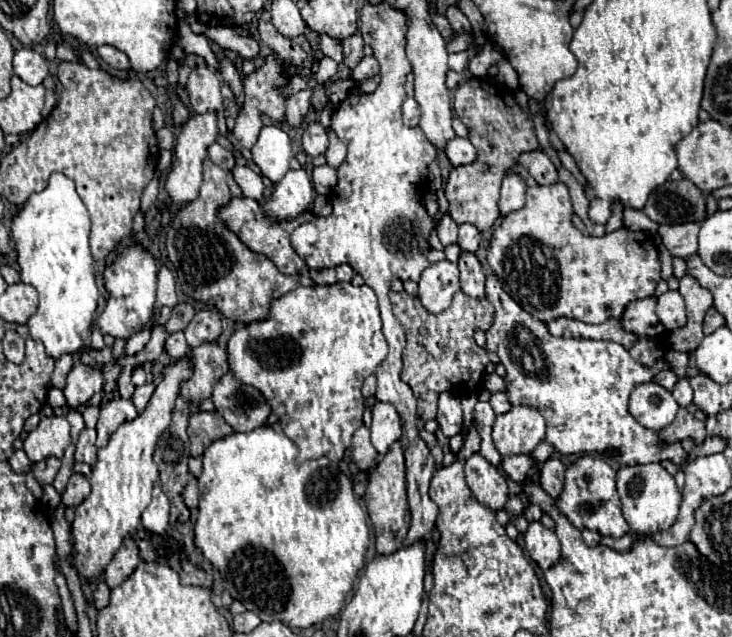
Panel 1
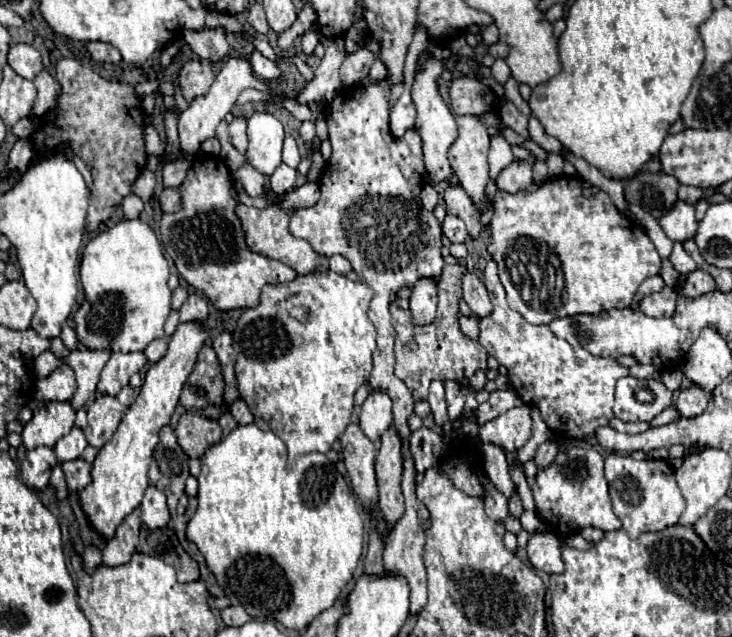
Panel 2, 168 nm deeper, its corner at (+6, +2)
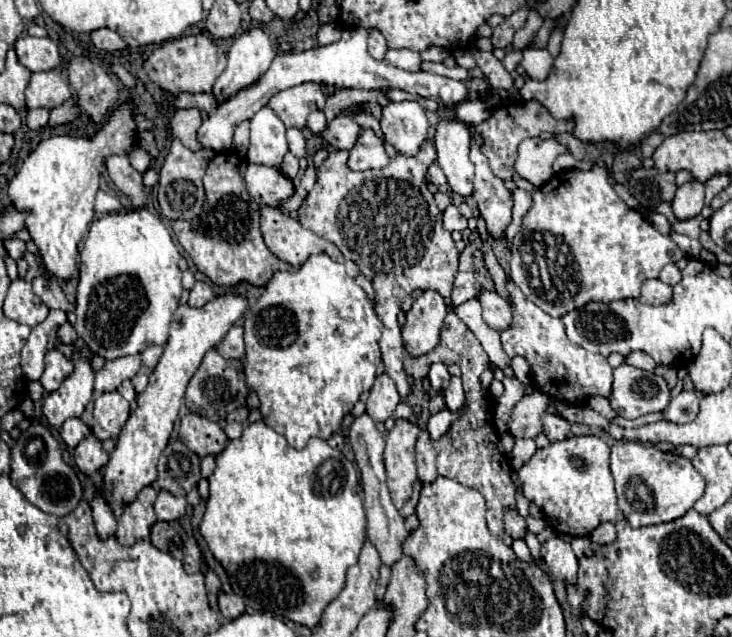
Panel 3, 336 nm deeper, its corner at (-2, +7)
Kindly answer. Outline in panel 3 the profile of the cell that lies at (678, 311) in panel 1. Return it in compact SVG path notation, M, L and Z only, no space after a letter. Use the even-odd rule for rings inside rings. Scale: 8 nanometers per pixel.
M646 280L642 284L642 294L640 294L640 302L642 304L652 304L652 306L660 306L670 302L672 298L672 286L664 284L662 280Z

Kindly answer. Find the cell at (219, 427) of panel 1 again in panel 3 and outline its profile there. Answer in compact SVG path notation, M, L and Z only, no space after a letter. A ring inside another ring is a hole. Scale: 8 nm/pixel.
M186 414L180 422L180 440L184 446L192 452L196 452L200 458L204 456L216 456L220 454L228 438L218 422L212 422L208 418L202 418L198 414Z

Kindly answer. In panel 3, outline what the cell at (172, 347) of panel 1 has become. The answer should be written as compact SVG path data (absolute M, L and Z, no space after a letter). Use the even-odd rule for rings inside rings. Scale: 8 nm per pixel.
M148 346L142 354L142 362L144 362L144 366L148 366L148 368L154 368L156 364L158 364L158 360L160 360L160 356L162 356L162 346Z

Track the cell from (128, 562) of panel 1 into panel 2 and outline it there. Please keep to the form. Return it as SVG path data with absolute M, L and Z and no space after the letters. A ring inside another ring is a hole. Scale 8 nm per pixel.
M134 509L122 525L116 529L114 539L110 539L102 551L102 565L104 567L116 567L124 565L130 561L132 553L136 551L138 545L138 533L140 533L142 521L140 521L140 511Z

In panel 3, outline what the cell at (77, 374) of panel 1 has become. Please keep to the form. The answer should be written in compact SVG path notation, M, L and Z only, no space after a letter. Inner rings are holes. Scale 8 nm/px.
M52 348L52 350L46 352L44 362L46 362L46 370L44 370L42 378L40 378L40 384L44 386L46 392L54 392L54 390L62 384L62 380L72 372L74 366L72 366L72 362L70 362L60 350L56 350L56 348Z

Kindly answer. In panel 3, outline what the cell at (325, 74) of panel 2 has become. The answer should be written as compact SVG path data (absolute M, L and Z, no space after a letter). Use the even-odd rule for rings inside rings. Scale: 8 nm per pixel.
M306 82L278 92L268 100L266 106L280 116L286 128L304 128L306 116L312 110L318 110L320 100L326 100L326 96L320 92L320 84Z

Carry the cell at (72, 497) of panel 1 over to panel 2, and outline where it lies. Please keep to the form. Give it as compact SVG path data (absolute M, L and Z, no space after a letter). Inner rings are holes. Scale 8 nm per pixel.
M80 459L62 463L62 471L66 475L66 483L68 483L70 493L82 491L90 483L90 469L92 469L92 465L86 461L80 461Z

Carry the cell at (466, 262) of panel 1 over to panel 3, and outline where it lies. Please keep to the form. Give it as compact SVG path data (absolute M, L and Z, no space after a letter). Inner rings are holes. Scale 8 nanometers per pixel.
M480 292L478 296L482 310L484 310L484 320L490 328L494 328L496 332L502 332L504 328L508 328L512 324L512 310L508 306L508 302L504 298L500 298L496 292Z

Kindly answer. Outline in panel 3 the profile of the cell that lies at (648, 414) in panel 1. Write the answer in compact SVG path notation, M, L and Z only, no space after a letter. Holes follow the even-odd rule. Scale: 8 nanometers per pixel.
M620 364L614 368L608 400L618 416L638 418L650 412L662 412L670 402L670 390L662 376L630 364Z

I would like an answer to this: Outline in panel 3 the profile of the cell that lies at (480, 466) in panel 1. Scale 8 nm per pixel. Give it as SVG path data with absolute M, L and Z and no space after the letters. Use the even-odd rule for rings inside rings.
M516 510L506 512L504 524L506 524L506 534L510 534L514 540L526 536L526 520Z

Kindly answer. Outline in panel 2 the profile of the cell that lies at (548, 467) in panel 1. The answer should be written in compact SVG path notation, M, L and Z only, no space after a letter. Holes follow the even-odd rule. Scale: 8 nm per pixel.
M550 441L542 443L536 451L536 457L534 457L538 469L546 469L548 465L552 465L552 461L556 459L556 453L558 453L558 449L556 449L554 443L550 443Z

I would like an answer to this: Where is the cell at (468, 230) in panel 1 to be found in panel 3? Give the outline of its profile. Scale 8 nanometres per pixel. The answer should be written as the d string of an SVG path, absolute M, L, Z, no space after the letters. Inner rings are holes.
M450 204L450 206L444 210L442 220L444 220L444 228L446 228L448 232L454 232L454 230L464 230L464 228L468 226L466 218L460 214L460 210L458 210L454 204Z

